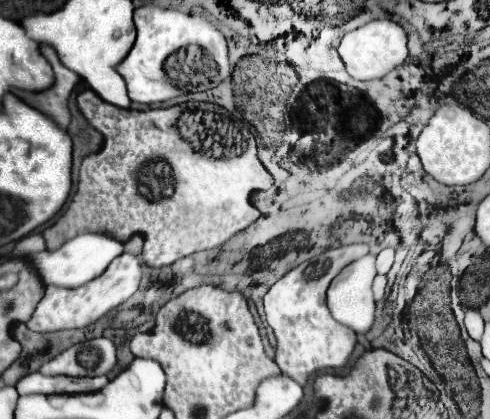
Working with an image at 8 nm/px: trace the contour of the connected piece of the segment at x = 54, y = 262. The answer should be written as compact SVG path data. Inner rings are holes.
M84 233L78 235L70 241L66 241L60 249L54 251L38 251L38 253L28 253L22 257L28 257L28 261L32 261L32 265L36 265L36 269L40 269L40 279L44 285L60 285L60 287L80 287L88 281L92 281L94 277L98 277L100 273L104 273L104 269L110 265L112 257L122 255L122 243L102 235L102 233Z

